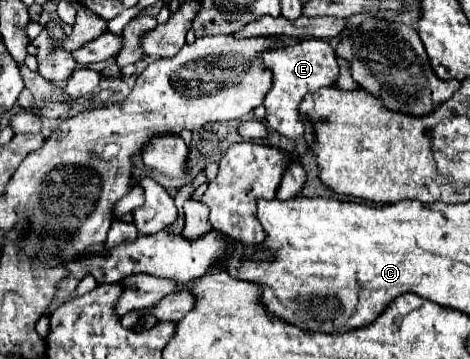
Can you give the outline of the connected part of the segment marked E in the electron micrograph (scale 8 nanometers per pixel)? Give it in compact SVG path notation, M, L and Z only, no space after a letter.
M300 39L294 45L288 45L276 51L266 51L260 57L262 57L262 63L272 69L272 75L274 75L272 89L268 91L264 99L266 125L284 137L302 139L304 125L298 119L298 103L308 91L334 85L334 81L338 79L338 63L336 63L334 49L320 39Z

